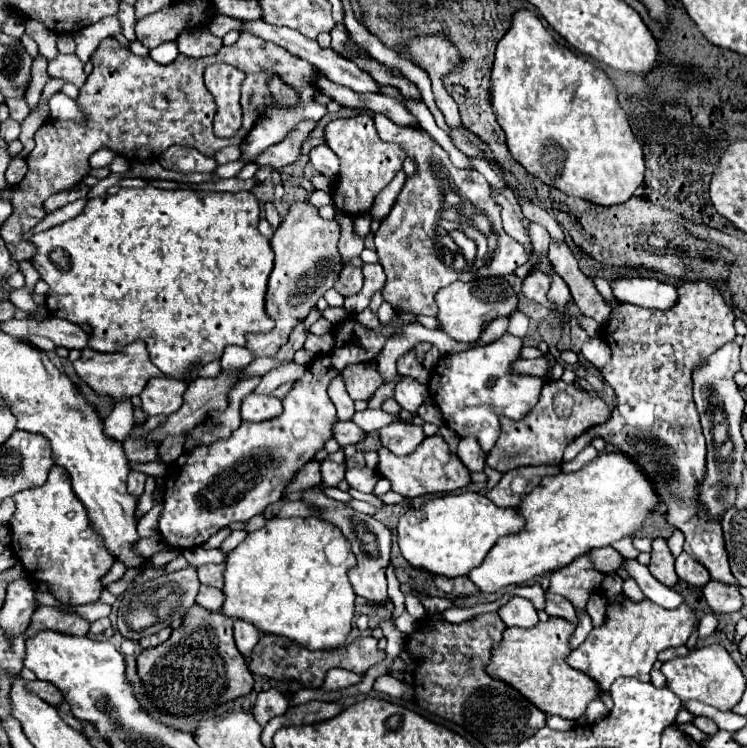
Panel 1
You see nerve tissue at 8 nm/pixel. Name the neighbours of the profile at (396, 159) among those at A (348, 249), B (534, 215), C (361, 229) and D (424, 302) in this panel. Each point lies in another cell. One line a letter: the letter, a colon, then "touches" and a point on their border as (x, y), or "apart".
A: touches (343, 213)
B: apart
C: touches (360, 214)
D: touches (387, 141)

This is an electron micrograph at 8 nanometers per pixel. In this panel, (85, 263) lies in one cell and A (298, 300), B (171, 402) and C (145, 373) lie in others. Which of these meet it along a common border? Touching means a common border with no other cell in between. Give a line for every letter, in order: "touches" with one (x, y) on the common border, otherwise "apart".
A: touches (264, 299)
B: touches (173, 377)
C: touches (126, 346)

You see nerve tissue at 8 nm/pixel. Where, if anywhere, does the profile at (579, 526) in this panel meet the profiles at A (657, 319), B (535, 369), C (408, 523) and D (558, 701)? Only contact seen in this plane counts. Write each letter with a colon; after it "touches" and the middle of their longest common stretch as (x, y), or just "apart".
A: touches (644, 471)
B: apart
C: touches (498, 539)
D: apart

